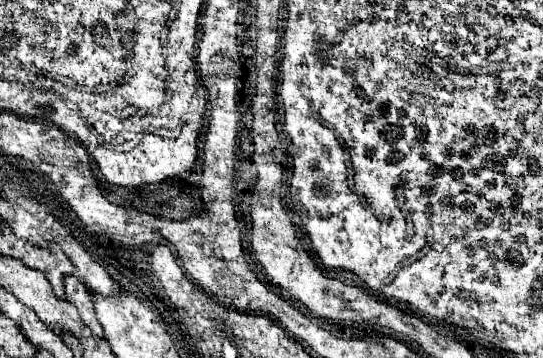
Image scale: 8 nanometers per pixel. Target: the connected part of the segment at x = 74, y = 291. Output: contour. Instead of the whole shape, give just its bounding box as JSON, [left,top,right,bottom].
[65,276,105,338]

